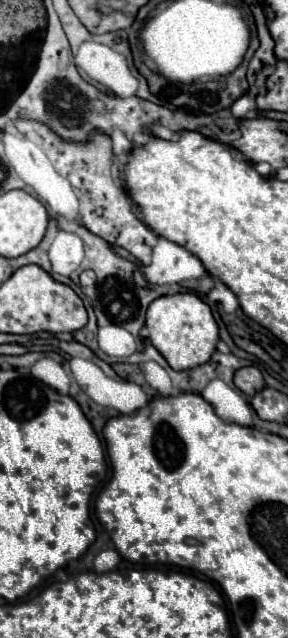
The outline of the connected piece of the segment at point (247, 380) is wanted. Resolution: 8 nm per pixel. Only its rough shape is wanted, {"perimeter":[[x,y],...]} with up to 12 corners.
{"perimeter":[[255,366],[235,372],[235,386],[253,396],[265,388],[261,372]]}

